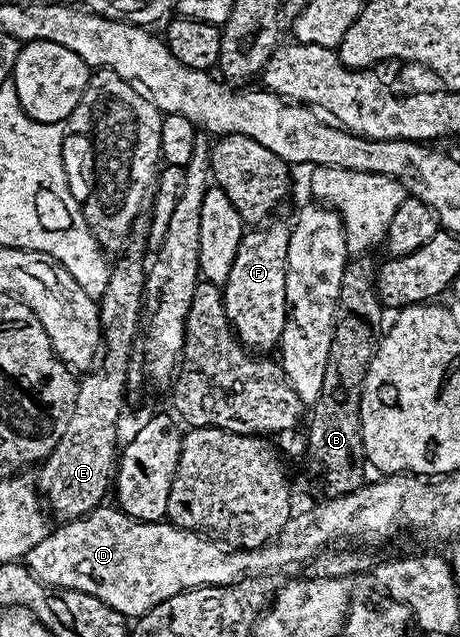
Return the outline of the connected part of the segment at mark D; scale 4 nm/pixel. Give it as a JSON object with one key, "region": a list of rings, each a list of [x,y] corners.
{"region":[[[98,506],[84,518],[72,518],[59,524],[63,526],[56,525],[45,536],[45,540],[37,544],[37,548],[27,553],[26,565],[31,567],[32,572],[45,585],[97,596],[97,600],[101,600],[128,620],[141,617],[157,604],[169,600],[169,596],[177,596],[177,592],[185,592],[198,586],[228,586],[239,582],[239,574],[243,574],[243,570],[255,570],[255,566],[259,566],[259,558],[255,558],[250,550],[228,548],[210,538],[204,538],[202,534],[182,530],[180,526],[167,520],[138,522],[137,519],[130,518],[124,510],[111,506]]]}

